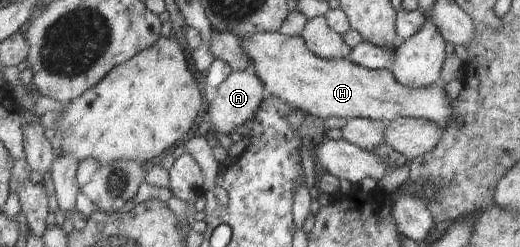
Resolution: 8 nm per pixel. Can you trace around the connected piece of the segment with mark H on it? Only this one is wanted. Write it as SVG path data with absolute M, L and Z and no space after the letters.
M257 32L251 38L239 42L241 50L253 62L258 80L268 93L273 94L291 108L311 116L325 119L363 118L383 122L397 118L419 118L437 124L439 130L447 130L455 110L451 110L453 100L445 94L443 85L409 88L397 82L387 69L367 69L345 57L327 60L315 55L300 37L283 36L279 32Z

